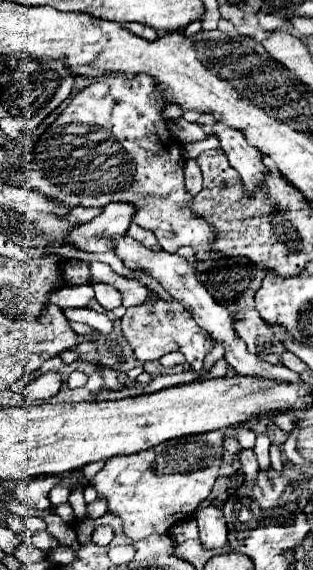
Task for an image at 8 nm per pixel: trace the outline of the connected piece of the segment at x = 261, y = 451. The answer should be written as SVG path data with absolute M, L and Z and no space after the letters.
M258 434L256 436L256 446L254 446L254 452L258 456L258 464L262 470L268 468L270 464L270 458L268 458L268 448L270 448L270 438L266 434Z

